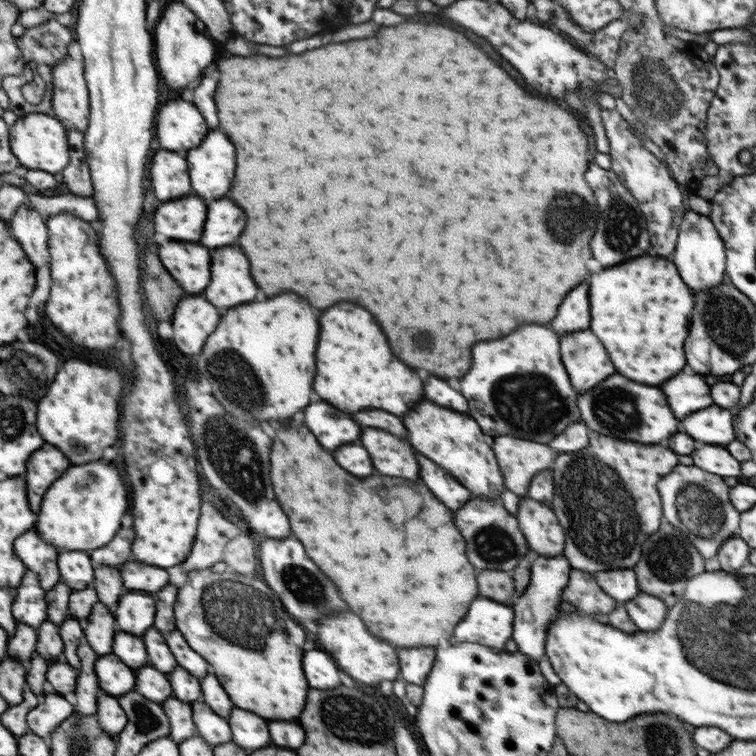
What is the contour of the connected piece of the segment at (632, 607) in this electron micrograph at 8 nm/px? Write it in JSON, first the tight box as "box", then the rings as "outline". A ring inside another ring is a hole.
{"box":[624,593,669,631],"outline":[[[642,593],[638,598],[625,602],[624,606],[640,631],[656,630],[664,622],[669,609],[663,600]]]}

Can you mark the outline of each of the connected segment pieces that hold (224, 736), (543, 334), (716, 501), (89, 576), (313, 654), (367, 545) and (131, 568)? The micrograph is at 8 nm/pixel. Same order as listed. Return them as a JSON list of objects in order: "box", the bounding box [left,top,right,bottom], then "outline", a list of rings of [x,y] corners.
[{"box":[193,700,232,747],"outline":[[[205,700],[193,702],[194,721],[198,726],[198,736],[206,739],[213,747],[222,745],[232,740],[228,720],[224,720],[210,709],[210,704]]]},{"box":[460,324,582,444],"outline":[[[536,324],[522,326],[522,328],[518,328],[518,332],[512,332],[510,336],[504,336],[500,340],[486,340],[482,344],[474,344],[474,368],[470,368],[470,372],[462,378],[460,388],[462,388],[462,392],[466,392],[466,396],[470,396],[470,416],[474,416],[474,420],[478,420],[478,424],[482,424],[482,428],[486,428],[484,432],[488,436],[518,436],[518,438],[526,438],[526,440],[538,440],[540,444],[549,444],[552,439],[556,439],[558,435],[562,434],[562,430],[568,430],[569,424],[582,420],[581,411],[578,412],[578,406],[576,406],[578,394],[574,390],[569,372],[561,360],[561,345],[558,334],[544,328],[544,326],[536,326]]]},{"box":[662,466,741,560],"outline":[[[678,466],[666,480],[662,480],[662,500],[666,500],[664,520],[685,532],[704,560],[717,556],[720,545],[738,534],[738,526],[741,526],[738,524],[741,514],[728,500],[728,490],[730,488],[720,476],[696,466]]]},{"box":[60,552,96,589],"outline":[[[62,552],[60,566],[63,582],[68,583],[73,589],[88,588],[88,584],[96,580],[96,568],[92,564],[92,556],[86,552]]]},{"box":[306,650,340,690],"outline":[[[322,650],[306,652],[306,676],[318,690],[332,690],[340,686],[340,670],[336,662]]]},{"box":[274,424,478,648],"outline":[[[304,424],[276,428],[274,488],[278,488],[278,496],[282,496],[282,504],[286,504],[286,512],[290,512],[292,536],[301,540],[305,548],[310,548],[310,556],[314,556],[312,560],[318,560],[318,564],[326,568],[326,576],[330,576],[330,580],[338,580],[338,584],[342,584],[342,592],[346,592],[346,600],[350,600],[350,610],[358,612],[358,616],[366,616],[366,624],[370,624],[382,640],[390,640],[390,644],[398,644],[402,648],[436,646],[440,638],[452,636],[454,626],[464,618],[470,602],[478,596],[476,568],[466,558],[466,542],[452,520],[452,512],[432,492],[428,494],[426,504],[430,504],[430,528],[438,534],[430,534],[430,538],[426,538],[426,548],[404,546],[404,532],[396,530],[382,512],[380,494],[392,488],[394,482],[396,480],[388,476],[370,476],[360,480],[348,474],[336,464],[334,456],[318,444],[316,436]]]},{"box":[124,562,170,592],"outline":[[[128,562],[124,564],[124,578],[126,586],[132,590],[146,590],[146,592],[160,592],[170,583],[168,570],[150,566],[146,562]]]}]

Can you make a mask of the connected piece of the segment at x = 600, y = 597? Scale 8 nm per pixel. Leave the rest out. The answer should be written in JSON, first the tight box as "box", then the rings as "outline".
{"box":[561,569,618,615],"outline":[[[572,569],[569,574],[569,583],[561,596],[580,613],[586,615],[610,614],[618,605],[609,593],[598,588],[594,574],[580,569]]]}

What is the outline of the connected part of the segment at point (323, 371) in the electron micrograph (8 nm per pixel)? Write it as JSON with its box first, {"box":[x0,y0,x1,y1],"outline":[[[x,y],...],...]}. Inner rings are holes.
{"box":[314,304,424,416],"outline":[[[336,304],[320,316],[320,342],[316,350],[316,380],[314,390],[322,400],[360,412],[362,408],[382,408],[402,416],[412,410],[424,396],[424,384],[418,372],[402,364],[386,342],[384,332],[370,312],[356,304]]]}

